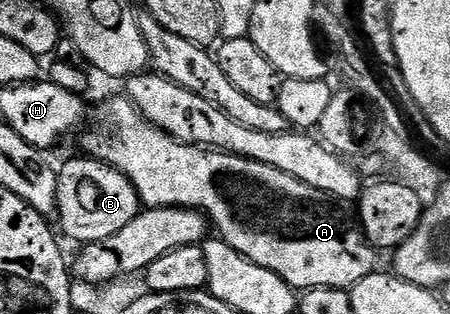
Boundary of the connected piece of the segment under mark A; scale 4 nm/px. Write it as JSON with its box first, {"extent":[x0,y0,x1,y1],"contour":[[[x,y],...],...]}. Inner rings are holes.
{"extent":[83,97,377,289],"contour":[[[127,97],[121,99],[112,99],[100,111],[100,116],[96,119],[96,124],[92,128],[89,126],[83,132],[85,156],[99,159],[101,163],[107,163],[108,166],[116,171],[122,172],[126,178],[134,185],[138,193],[141,204],[145,208],[150,207],[189,207],[191,211],[201,211],[203,215],[208,216],[208,222],[214,228],[215,234],[229,243],[239,255],[245,255],[250,261],[278,273],[282,281],[286,281],[294,289],[311,289],[313,287],[339,287],[341,289],[351,289],[358,281],[362,281],[367,275],[373,274],[377,270],[376,255],[377,248],[373,247],[367,239],[364,238],[363,230],[358,226],[357,220],[347,211],[347,206],[342,205],[341,200],[332,195],[322,193],[322,189],[314,189],[314,185],[306,185],[306,181],[298,181],[298,177],[290,177],[290,173],[282,173],[282,169],[274,169],[274,165],[262,165],[262,161],[247,159],[241,155],[231,155],[228,151],[218,151],[202,147],[194,143],[182,143],[178,139],[167,135],[162,129],[158,129],[145,117],[141,111],[133,105],[132,100]]]}

